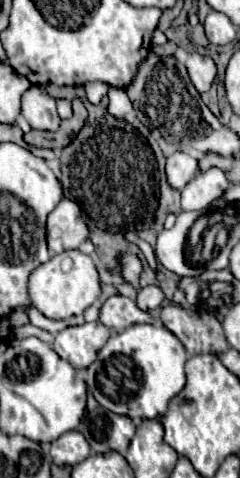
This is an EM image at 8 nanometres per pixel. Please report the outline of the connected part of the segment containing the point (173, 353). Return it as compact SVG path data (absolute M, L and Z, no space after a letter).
M132 324L100 348L100 356L86 368L86 384L94 398L114 414L130 416L132 420L158 418L166 414L170 398L186 384L186 360L182 342L168 328L162 324Z

